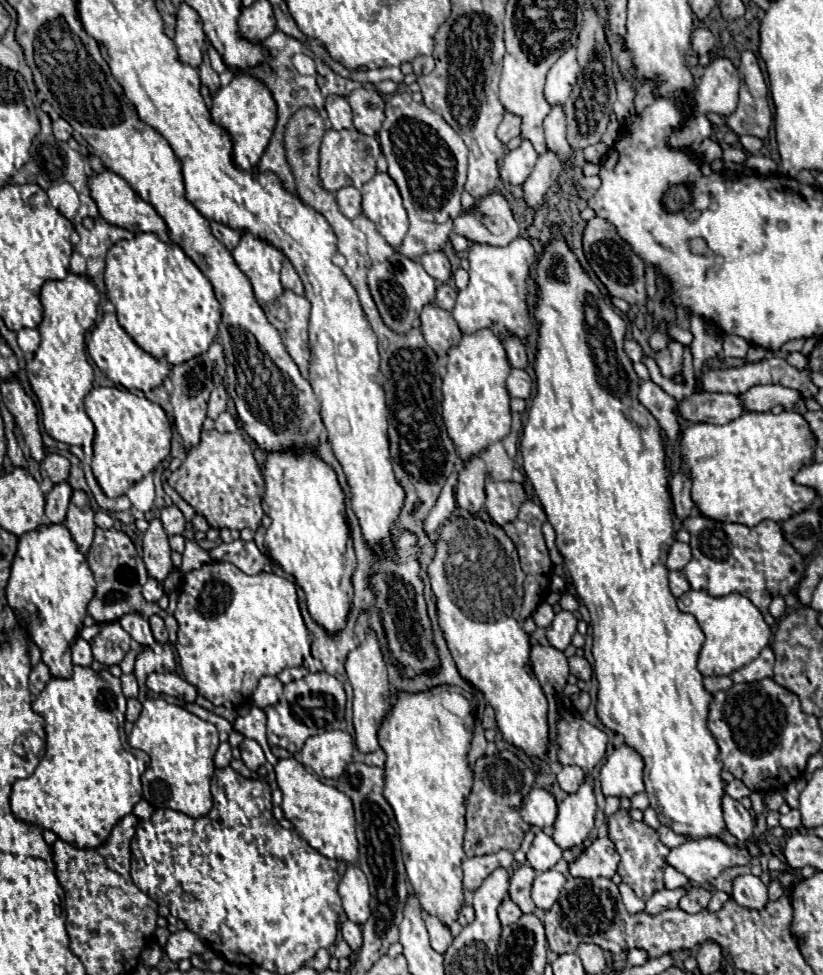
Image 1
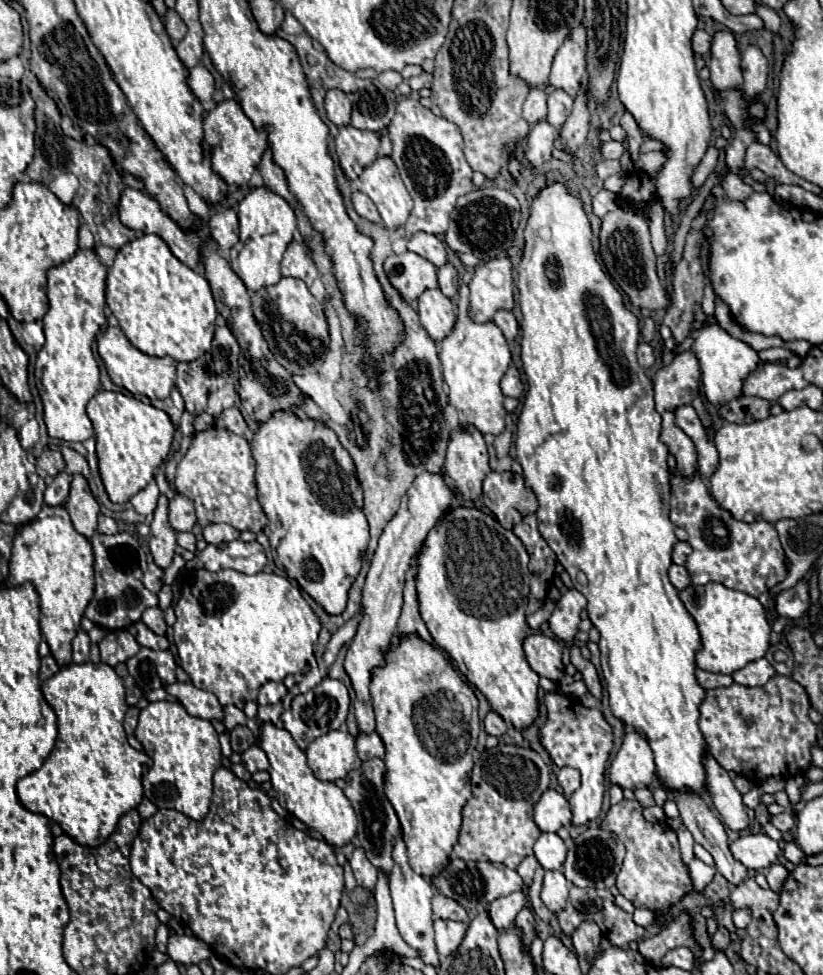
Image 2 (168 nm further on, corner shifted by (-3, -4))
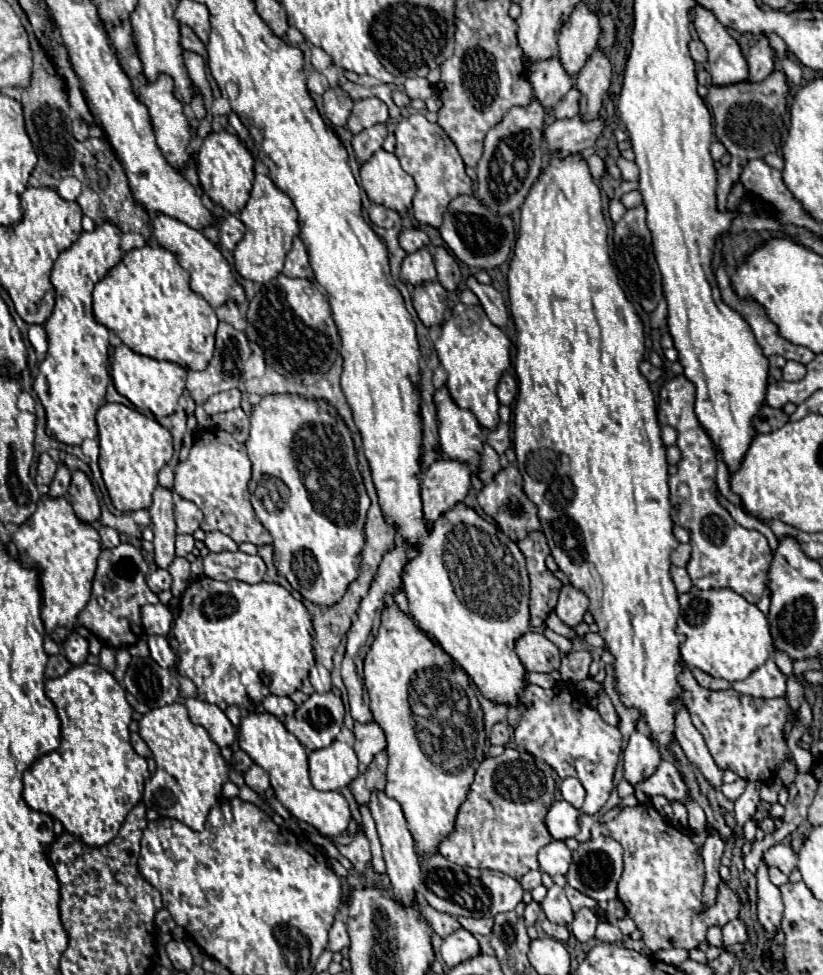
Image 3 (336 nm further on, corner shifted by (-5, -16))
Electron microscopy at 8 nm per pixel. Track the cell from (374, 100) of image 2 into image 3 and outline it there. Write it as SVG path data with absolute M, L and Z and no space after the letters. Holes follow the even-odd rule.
M363 98L355 102L353 112L347 120L347 128L353 134L359 134L361 130L371 128L377 122L387 122L387 120L389 120L387 106L379 98Z

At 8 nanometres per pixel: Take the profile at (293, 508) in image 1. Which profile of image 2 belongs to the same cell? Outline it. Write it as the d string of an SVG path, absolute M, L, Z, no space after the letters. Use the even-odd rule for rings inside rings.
M291 410L287 412L277 412L271 420L267 420L265 424L259 424L257 432L255 432L255 438L251 440L251 450L253 450L253 458L257 462L257 474L255 474L255 482L257 482L257 496L259 496L259 502L263 506L263 512L267 514L269 518L269 542L271 542L271 548L273 548L273 560L285 568L287 576L289 578L295 578L297 584L317 602L323 606L323 610L331 616L339 616L345 612L345 606L347 606L347 594L349 594L349 588L351 584L355 582L355 576L359 574L361 570L361 562L363 562L363 554L365 554L365 548L367 548L367 542L369 542L369 532L367 532L367 520L361 512L361 506L363 506L363 492L359 488L359 482L355 480L355 466L353 466L353 460L351 456L347 456L347 452L341 448L341 444L337 442L337 436L333 430L329 430L327 426L323 424L317 424L309 418L299 418L295 416Z

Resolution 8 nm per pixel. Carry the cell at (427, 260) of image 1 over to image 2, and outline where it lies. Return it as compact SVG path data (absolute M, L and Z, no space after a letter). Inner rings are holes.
M417 232L407 240L407 248L425 260L429 260L435 268L441 268L447 264L447 248L437 236L427 236L425 232Z

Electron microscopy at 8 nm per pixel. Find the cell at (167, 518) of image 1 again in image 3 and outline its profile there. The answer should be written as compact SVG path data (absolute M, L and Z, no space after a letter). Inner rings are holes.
M175 494L175 522L177 534L193 534L203 520L203 512L191 500L183 500Z

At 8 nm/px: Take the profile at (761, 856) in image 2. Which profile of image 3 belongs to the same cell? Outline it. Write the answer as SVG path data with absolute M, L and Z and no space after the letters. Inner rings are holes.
M775 844L769 850L765 850L763 860L769 866L777 866L787 876L797 868L797 854L793 852L791 846L785 846L785 844Z

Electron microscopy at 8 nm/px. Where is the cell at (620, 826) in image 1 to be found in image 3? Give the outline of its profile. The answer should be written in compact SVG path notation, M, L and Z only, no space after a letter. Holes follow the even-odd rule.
M653 804L623 808L617 818L601 826L601 834L615 838L623 846L623 874L617 894L651 952L663 948L693 950L705 942L707 928L725 926L737 918L741 902L725 882L719 884L717 900L711 906L703 906L705 866L699 848L689 832L667 822Z

